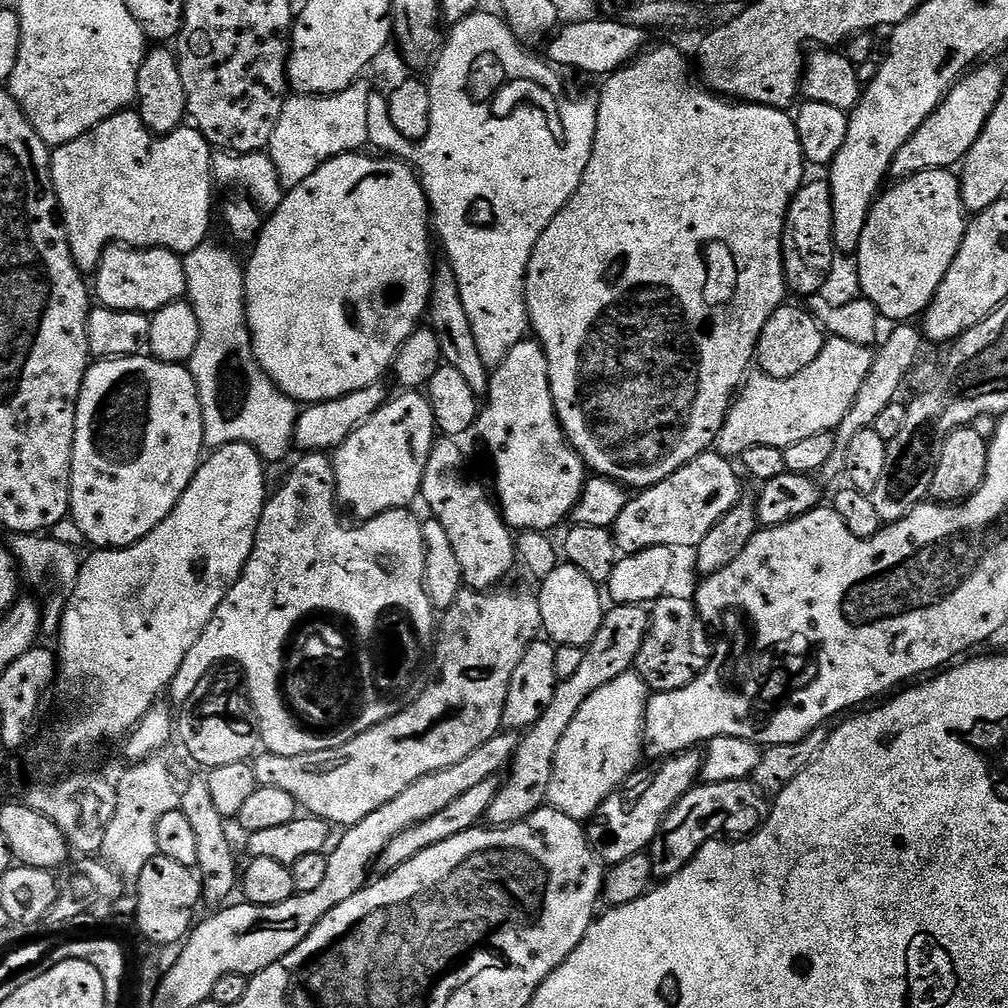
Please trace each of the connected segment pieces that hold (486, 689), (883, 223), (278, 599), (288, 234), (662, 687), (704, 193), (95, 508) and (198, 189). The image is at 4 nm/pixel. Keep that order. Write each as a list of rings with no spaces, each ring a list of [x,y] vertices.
[[[500,586],[487,592],[461,591],[460,599],[443,609],[435,641],[434,675],[427,681],[424,692],[407,708],[337,748],[293,756],[261,751],[252,764],[257,785],[286,790],[307,815],[326,820],[329,825],[351,826],[362,822],[366,814],[374,814],[378,806],[386,806],[386,802],[398,798],[398,794],[402,794],[406,786],[418,782],[418,778],[462,762],[466,754],[497,736],[502,728],[502,710],[506,706],[510,678],[514,678],[522,654],[526,654],[528,647],[541,635],[544,626],[539,599],[533,593],[531,596],[508,587]]]
[[[946,168],[926,170],[907,176],[891,186],[893,188],[888,193],[885,191],[873,204],[866,218],[866,230],[862,230],[860,249],[855,252],[854,259],[863,299],[869,300],[885,321],[912,322],[928,309],[938,286],[942,286],[946,278],[946,270],[950,270],[958,254],[960,243],[964,241],[966,213],[955,171]]]
[[[309,452],[301,457],[293,466],[288,481],[273,496],[271,493],[267,497],[258,522],[254,550],[238,582],[234,582],[214,618],[210,618],[206,630],[202,630],[202,638],[198,638],[190,654],[182,658],[182,667],[178,669],[178,674],[174,674],[170,689],[173,705],[183,706],[204,675],[221,662],[235,662],[243,668],[249,701],[256,694],[272,694],[276,688],[278,649],[284,644],[284,635],[290,630],[293,618],[307,612],[308,608],[342,608],[347,610],[348,616],[358,614],[370,618],[370,614],[379,614],[380,600],[404,600],[404,606],[418,602],[422,614],[434,611],[424,585],[426,554],[421,517],[416,517],[408,508],[395,508],[378,514],[372,520],[363,521],[356,526],[360,528],[347,528],[340,521],[341,509],[336,499],[336,479],[331,459],[323,452]]]
[[[361,150],[359,152],[347,152],[338,158],[334,158],[330,162],[326,162],[318,170],[314,170],[314,174],[310,174],[310,178],[306,178],[306,182],[302,182],[298,186],[287,189],[284,193],[283,202],[276,208],[275,212],[271,213],[263,221],[260,235],[256,237],[254,243],[251,245],[252,257],[246,260],[246,267],[244,269],[244,285],[246,286],[246,314],[248,315],[248,329],[252,335],[252,349],[258,358],[258,362],[262,366],[262,370],[270,379],[275,382],[286,395],[295,400],[297,405],[307,406],[309,404],[324,404],[328,400],[337,400],[346,394],[354,394],[363,388],[371,388],[379,385],[380,379],[384,375],[389,375],[390,369],[395,365],[396,356],[400,352],[400,347],[410,339],[412,333],[417,328],[421,327],[422,321],[425,319],[428,303],[432,297],[432,273],[434,271],[434,259],[432,260],[432,240],[434,244],[434,236],[430,231],[430,209],[428,207],[428,199],[424,193],[423,186],[420,185],[420,178],[412,170],[412,165],[405,164],[403,160],[389,158],[384,154],[372,154],[376,156],[367,156],[367,151]]]
[[[665,594],[651,605],[648,633],[634,665],[642,682],[653,693],[682,690],[682,686],[694,682],[694,678],[706,670],[714,652],[710,640],[708,644],[704,637],[705,629],[700,623],[700,615],[696,613],[695,603],[689,597],[687,600],[684,596],[672,595]]]
[[[668,44],[662,45],[661,48],[651,48],[649,47],[641,52],[632,63],[625,64],[623,68],[617,68],[611,76],[601,83],[604,85],[601,86],[600,92],[598,91],[600,105],[596,119],[594,146],[592,147],[592,157],[586,166],[586,174],[582,174],[582,182],[576,193],[570,198],[570,202],[566,202],[566,206],[550,222],[550,226],[546,226],[546,230],[542,230],[542,238],[538,238],[538,242],[534,246],[528,273],[524,279],[524,297],[528,307],[528,322],[535,339],[539,340],[541,346],[544,347],[548,373],[550,374],[550,390],[556,407],[556,418],[560,421],[560,427],[564,429],[564,437],[568,439],[572,449],[584,459],[585,465],[595,475],[617,480],[619,484],[623,484],[629,490],[643,490],[662,482],[667,476],[682,470],[682,466],[686,466],[691,460],[698,458],[703,452],[709,451],[715,445],[716,436],[722,430],[724,420],[728,417],[728,409],[732,407],[732,401],[737,395],[738,389],[745,383],[746,377],[749,375],[748,367],[753,367],[758,338],[762,334],[762,326],[766,326],[770,314],[774,314],[774,310],[778,310],[781,304],[785,303],[787,296],[784,295],[789,295],[790,289],[787,280],[784,278],[784,259],[782,258],[784,219],[794,194],[806,180],[806,175],[804,176],[806,161],[803,148],[799,144],[796,121],[785,109],[747,102],[733,102],[699,83],[696,83],[697,85],[692,84],[692,76],[694,80],[693,69],[692,72],[688,69],[688,60],[678,49],[671,48]]]
[[[151,354],[89,363],[76,403],[70,519],[82,530],[85,541],[96,544],[92,546],[97,549],[129,548],[171,514],[200,467],[204,448],[202,402],[185,365],[167,364]]]
[[[125,110],[115,112],[110,118],[106,118],[98,126],[94,126],[86,134],[74,138],[70,142],[59,145],[51,153],[52,157],[52,185],[56,191],[58,212],[62,217],[62,223],[70,250],[77,268],[81,273],[92,274],[100,266],[100,259],[104,257],[105,250],[110,246],[127,246],[130,248],[165,248],[177,254],[193,252],[198,246],[202,246],[209,239],[208,227],[212,224],[212,188],[214,189],[214,177],[212,174],[213,147],[195,126],[181,126],[164,136],[157,136],[142,122],[139,111]]]

